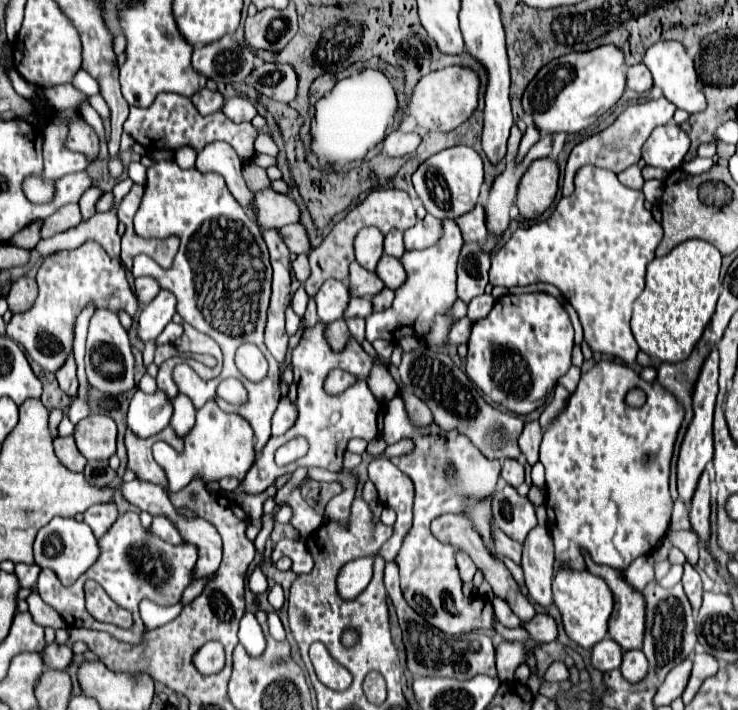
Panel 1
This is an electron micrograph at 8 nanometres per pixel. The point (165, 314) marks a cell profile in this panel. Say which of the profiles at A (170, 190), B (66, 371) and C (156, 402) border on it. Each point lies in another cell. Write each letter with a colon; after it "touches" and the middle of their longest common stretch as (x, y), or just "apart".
A: touches (173, 297)
B: apart
C: apart

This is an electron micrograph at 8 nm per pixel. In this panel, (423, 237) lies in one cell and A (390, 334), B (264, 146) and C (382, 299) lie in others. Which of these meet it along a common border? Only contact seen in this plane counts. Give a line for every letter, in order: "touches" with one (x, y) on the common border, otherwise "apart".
A: touches (432, 244)
B: apart
C: apart

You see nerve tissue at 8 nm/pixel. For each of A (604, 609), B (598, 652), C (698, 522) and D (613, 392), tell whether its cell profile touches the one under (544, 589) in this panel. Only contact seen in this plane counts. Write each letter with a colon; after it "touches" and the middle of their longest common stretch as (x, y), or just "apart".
A: touches (551, 589)
B: apart
C: apart
D: touches (553, 543)

